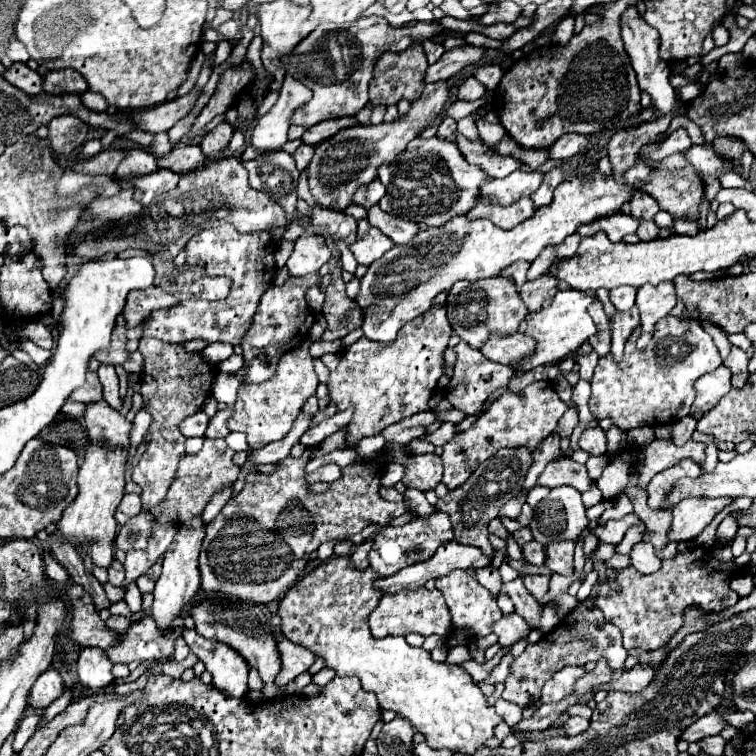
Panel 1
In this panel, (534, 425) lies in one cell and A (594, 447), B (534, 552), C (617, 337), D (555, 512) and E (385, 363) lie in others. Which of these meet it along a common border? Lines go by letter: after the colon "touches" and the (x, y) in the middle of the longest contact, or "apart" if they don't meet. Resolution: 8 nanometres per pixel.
A: apart
B: apart
C: apart
D: apart
E: apart

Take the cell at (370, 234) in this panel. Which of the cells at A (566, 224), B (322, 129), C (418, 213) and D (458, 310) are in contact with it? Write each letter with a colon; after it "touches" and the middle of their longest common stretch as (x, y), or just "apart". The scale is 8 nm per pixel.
A: touches (382, 255)
B: apart
C: apart
D: apart

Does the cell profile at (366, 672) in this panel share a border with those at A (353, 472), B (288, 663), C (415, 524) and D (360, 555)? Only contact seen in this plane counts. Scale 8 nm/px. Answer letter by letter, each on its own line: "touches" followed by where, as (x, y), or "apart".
A: touches (292, 585)
B: touches (301, 645)
C: touches (375, 572)
D: touches (355, 564)

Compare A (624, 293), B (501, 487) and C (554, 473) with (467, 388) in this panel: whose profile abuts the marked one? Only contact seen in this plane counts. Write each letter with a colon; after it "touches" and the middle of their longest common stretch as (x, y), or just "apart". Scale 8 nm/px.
A: apart
B: apart
C: apart

